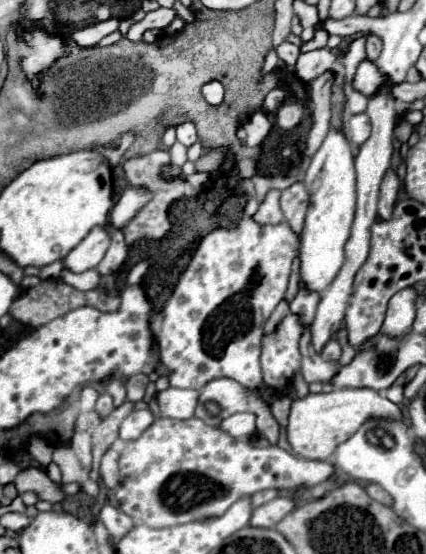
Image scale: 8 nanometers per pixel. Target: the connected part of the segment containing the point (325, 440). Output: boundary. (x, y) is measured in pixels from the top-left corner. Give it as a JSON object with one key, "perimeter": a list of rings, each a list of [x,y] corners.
{"perimeter":[[[333,389],[329,393],[309,393],[305,397],[295,397],[295,391],[289,391],[291,411],[287,423],[287,439],[291,449],[305,459],[327,459],[339,443],[347,441],[367,419],[401,419],[401,411],[385,395],[371,389]]]}

